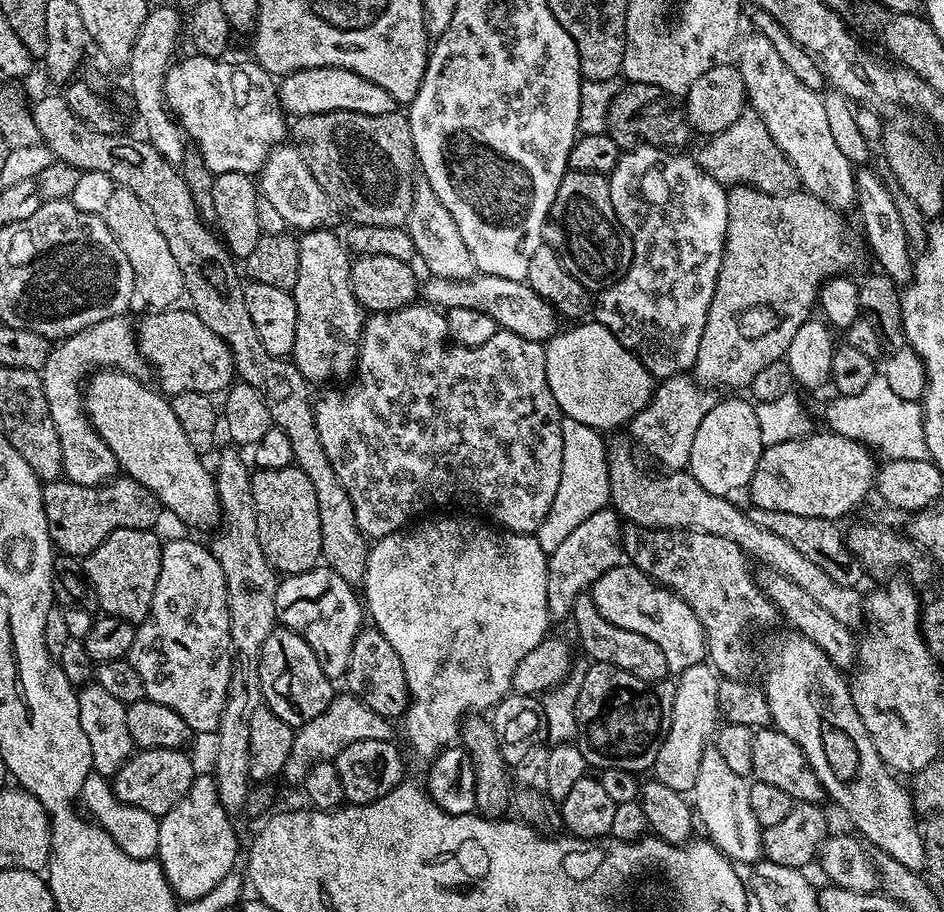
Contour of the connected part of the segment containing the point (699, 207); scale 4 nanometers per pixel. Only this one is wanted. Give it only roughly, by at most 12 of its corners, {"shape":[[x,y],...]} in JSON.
{"shape":[[638,144],[608,176],[632,261],[594,300],[654,378],[696,363],[728,194]]}

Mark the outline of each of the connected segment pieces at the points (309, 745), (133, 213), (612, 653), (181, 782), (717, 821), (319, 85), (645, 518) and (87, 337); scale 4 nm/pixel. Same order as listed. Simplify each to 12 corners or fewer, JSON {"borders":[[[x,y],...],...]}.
{"borders":[[[333,695],[295,729],[282,773],[308,770],[354,742],[393,739],[393,721],[356,696]],[[129,188],[103,218],[152,310],[185,295],[182,270],[147,206]],[[591,593],[570,618],[593,663],[618,664],[652,683],[666,654],[650,638],[602,617]],[[179,748],[137,751],[111,777],[124,805],[165,816],[198,775]],[[714,746],[691,791],[707,839],[736,864],[762,856],[749,781]],[[303,68],[278,84],[292,116],[390,114],[382,86],[345,68]],[[631,439],[608,451],[610,504],[638,528],[734,542],[811,594],[838,622],[862,620],[842,586],[688,470],[651,476]],[[106,318],[53,347],[39,371],[63,479],[100,486],[116,455],[84,410],[95,368],[147,377],[134,324]]]}

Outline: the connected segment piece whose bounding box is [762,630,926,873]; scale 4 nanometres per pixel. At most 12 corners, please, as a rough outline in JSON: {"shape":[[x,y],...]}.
{"shape":[[795,630],[773,642],[772,724],[873,849],[926,868],[845,673]]}

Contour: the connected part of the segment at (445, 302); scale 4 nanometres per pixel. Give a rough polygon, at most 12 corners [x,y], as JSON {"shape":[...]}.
{"shape":[[434,275],[423,303],[482,310],[497,329],[547,342],[558,313],[525,281]]}

